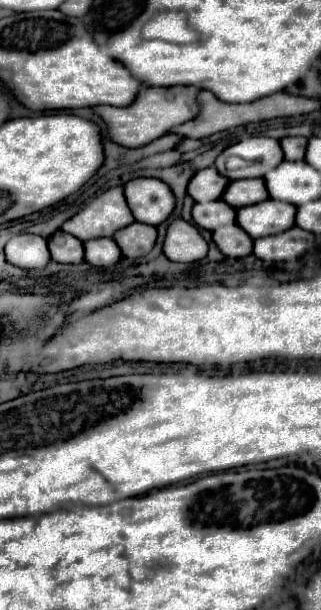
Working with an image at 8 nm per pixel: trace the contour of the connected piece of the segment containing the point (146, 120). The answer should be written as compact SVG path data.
M144 86L138 92L136 100L130 106L116 108L116 106L94 106L94 114L98 114L108 128L108 138L126 148L140 148L160 136L164 136L170 128L192 120L198 114L196 102L198 88L194 86L170 86L170 88L152 88Z

